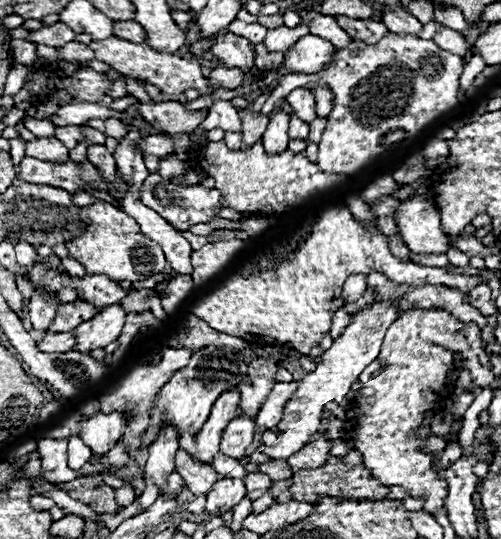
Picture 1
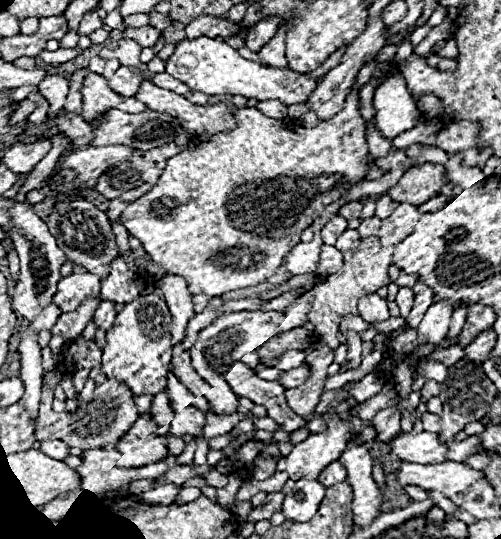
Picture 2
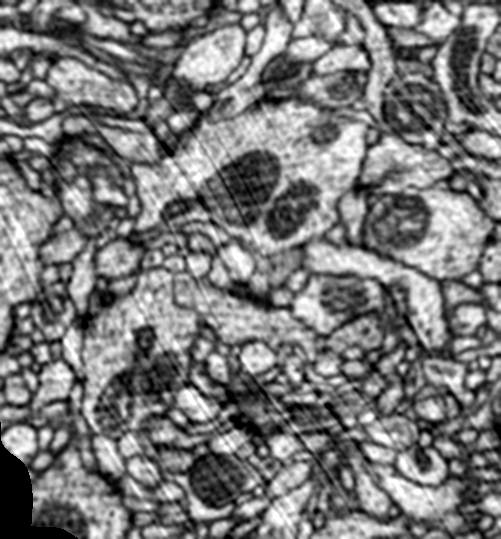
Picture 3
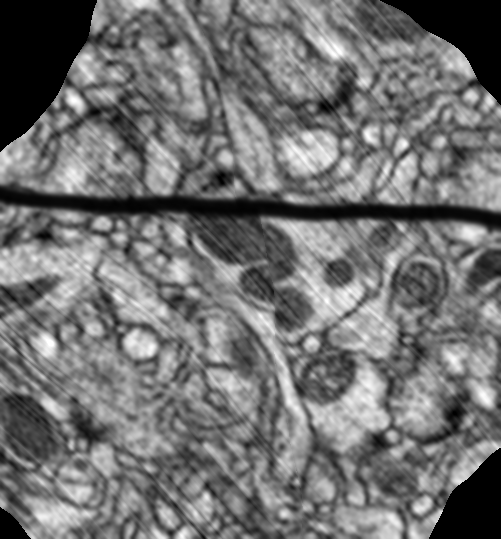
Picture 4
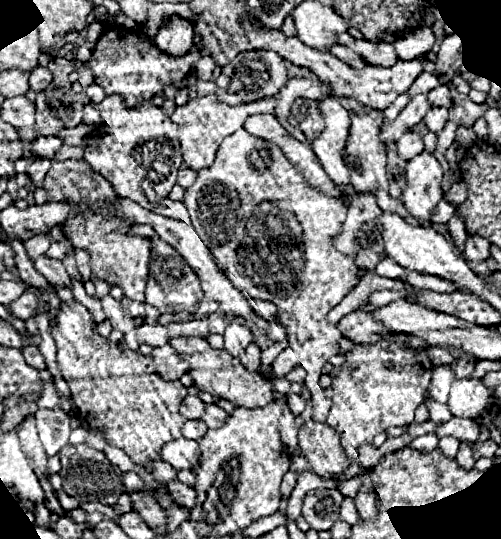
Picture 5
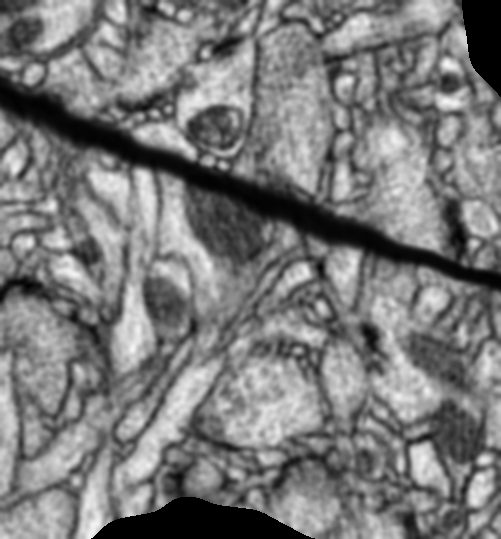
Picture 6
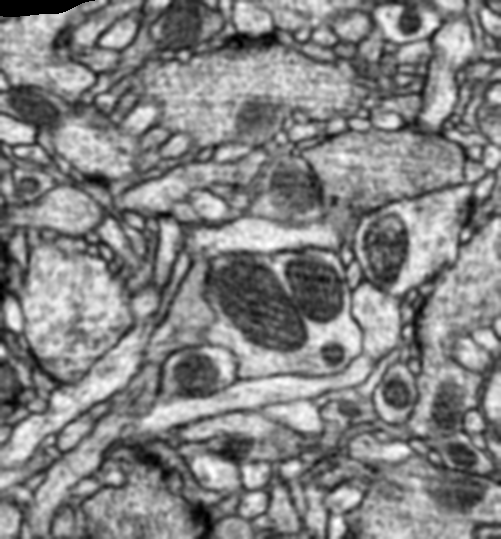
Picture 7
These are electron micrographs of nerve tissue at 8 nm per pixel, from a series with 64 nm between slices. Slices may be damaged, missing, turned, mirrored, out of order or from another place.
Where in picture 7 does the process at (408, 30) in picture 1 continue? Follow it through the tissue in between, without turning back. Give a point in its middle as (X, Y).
(122, 34)

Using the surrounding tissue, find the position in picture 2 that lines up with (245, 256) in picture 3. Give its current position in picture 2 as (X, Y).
(299, 259)

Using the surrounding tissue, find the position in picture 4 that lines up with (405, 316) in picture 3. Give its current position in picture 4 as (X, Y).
(274, 417)

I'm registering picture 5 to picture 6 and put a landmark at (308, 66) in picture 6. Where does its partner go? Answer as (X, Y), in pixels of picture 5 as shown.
(71, 215)

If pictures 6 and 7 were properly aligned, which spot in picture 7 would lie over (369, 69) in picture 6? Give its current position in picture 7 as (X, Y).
(401, 101)

